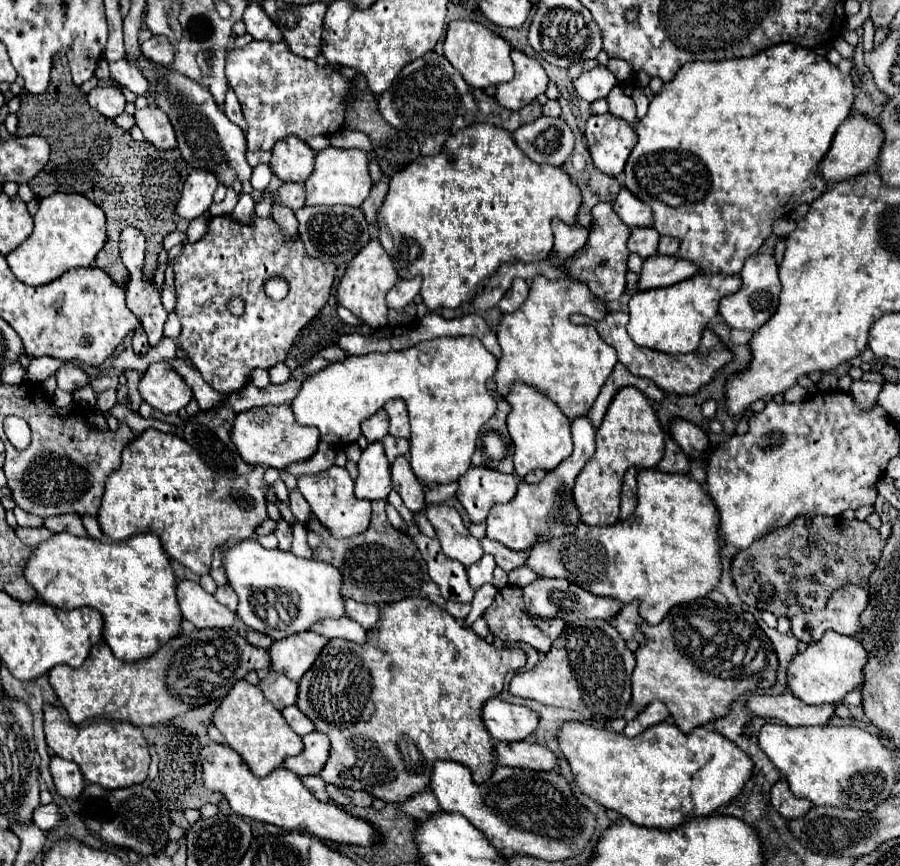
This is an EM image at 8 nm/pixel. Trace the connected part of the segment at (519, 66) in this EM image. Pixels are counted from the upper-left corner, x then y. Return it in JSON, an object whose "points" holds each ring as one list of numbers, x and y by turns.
{"points":[[513,49,511,59,515,65,515,77,507,83,497,85,495,99,503,107,517,111,521,107,529,105,537,95,547,91,549,77,547,77,543,65,535,57,529,57,523,51]]}

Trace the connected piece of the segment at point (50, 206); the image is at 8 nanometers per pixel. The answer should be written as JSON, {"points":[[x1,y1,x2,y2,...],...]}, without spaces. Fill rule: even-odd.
{"points":[[53,193,41,199,33,221,35,229,27,241,7,255,11,271,27,285,45,285,69,269,95,265,97,253,107,243,107,221,103,211,79,193]]}

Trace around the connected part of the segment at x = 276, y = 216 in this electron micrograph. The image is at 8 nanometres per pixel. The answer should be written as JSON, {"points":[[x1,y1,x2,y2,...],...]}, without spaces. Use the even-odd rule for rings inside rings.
{"points":[[273,205,273,221,279,225,285,243,295,241,295,237,297,237,297,219,295,219,295,213,289,207]]}

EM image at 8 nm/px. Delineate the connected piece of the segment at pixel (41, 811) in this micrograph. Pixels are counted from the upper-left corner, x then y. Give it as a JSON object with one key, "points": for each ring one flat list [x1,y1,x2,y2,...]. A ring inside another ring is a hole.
{"points":[[53,803,51,805,39,805,33,811,33,823,43,831,49,831,49,829,57,827,57,823,59,823,59,807,55,807]]}

